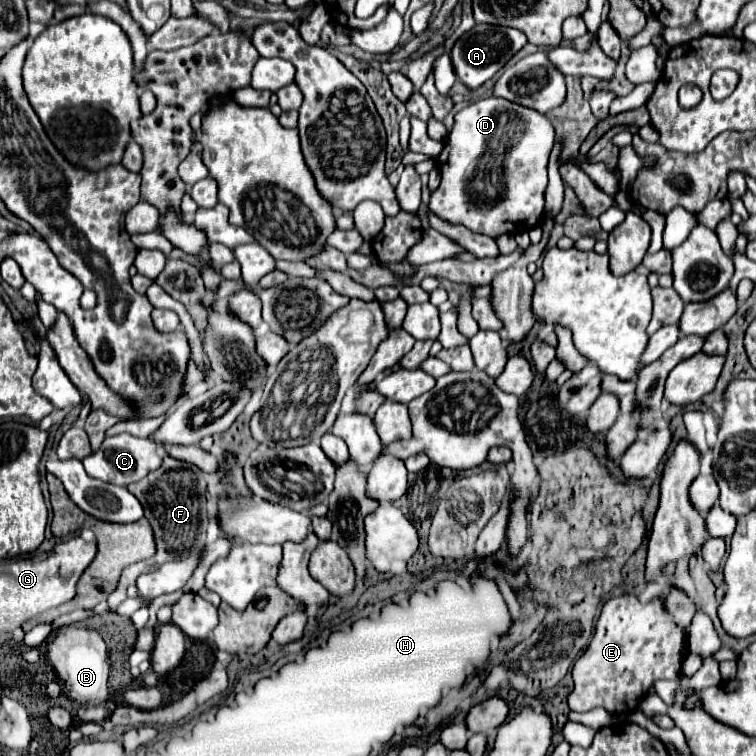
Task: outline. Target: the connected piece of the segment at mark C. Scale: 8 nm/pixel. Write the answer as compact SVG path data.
M117 434L117 436L109 436L103 440L99 452L91 454L89 458L81 460L87 474L99 480L107 480L119 486L127 486L131 482L137 482L141 478L145 478L149 472L153 472L155 468L159 468L161 464L161 456L157 454L157 444L145 438L135 438L131 434Z

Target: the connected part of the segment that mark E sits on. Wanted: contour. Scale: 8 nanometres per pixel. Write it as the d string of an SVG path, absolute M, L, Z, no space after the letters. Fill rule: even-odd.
M633 594L615 596L603 604L593 638L573 664L573 688L567 704L573 712L601 706L615 716L633 714L655 680L679 676L687 648L687 628L675 624L675 618L665 608L665 600L653 598L643 604Z

